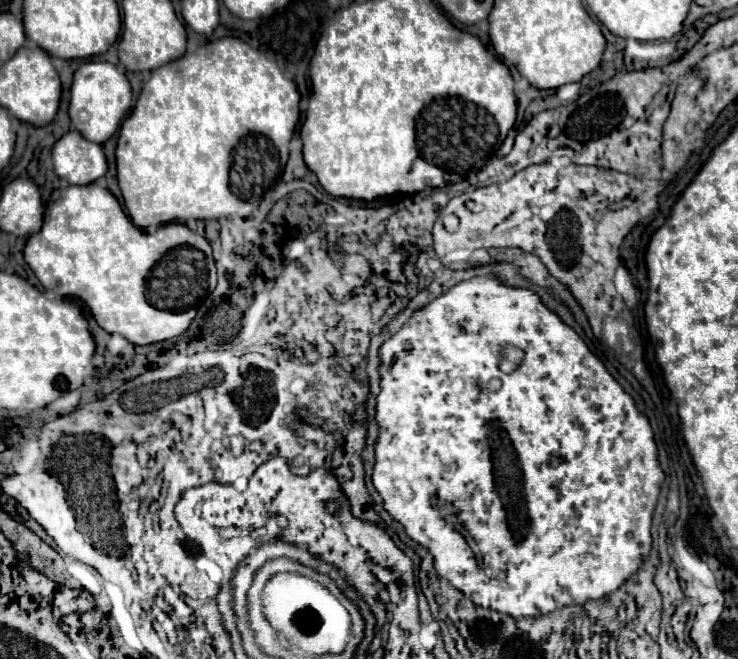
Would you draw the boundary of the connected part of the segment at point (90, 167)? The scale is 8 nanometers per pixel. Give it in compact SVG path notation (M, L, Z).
M69 131L53 145L55 175L71 185L87 185L108 171L102 145L83 139L79 131Z

